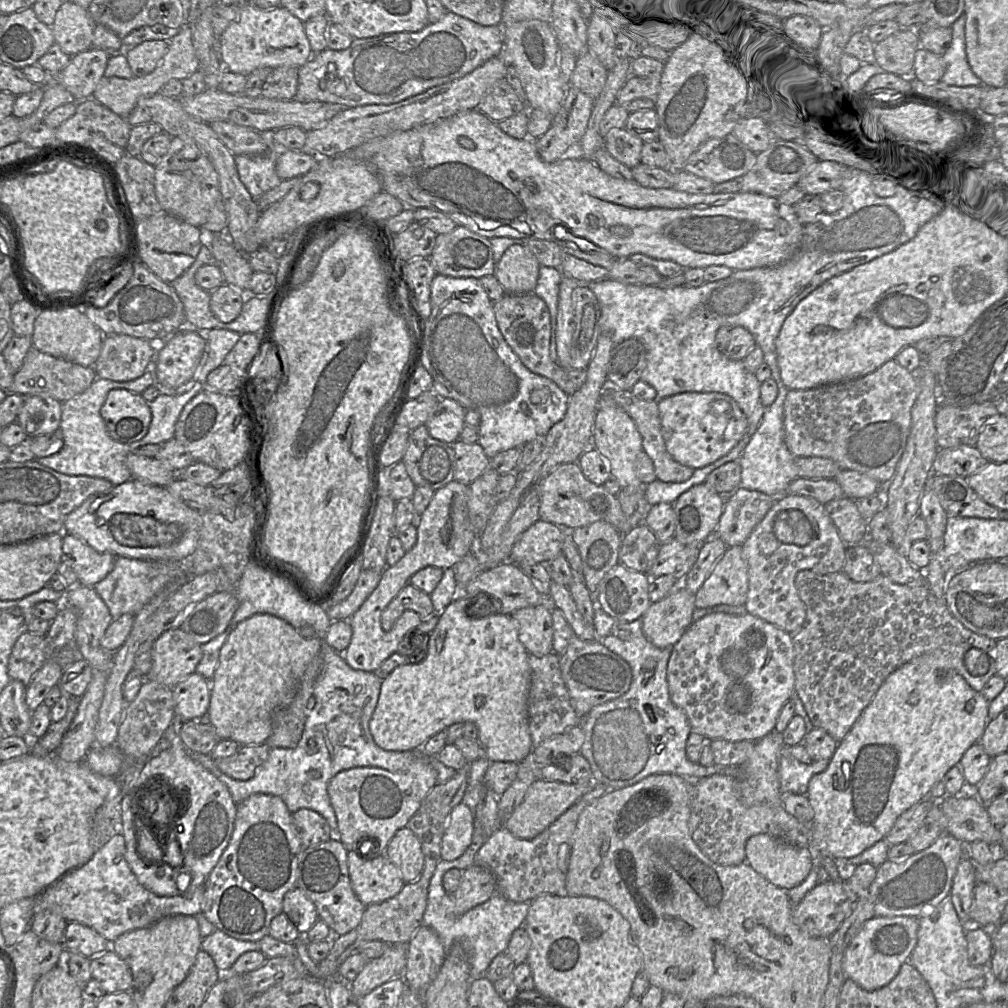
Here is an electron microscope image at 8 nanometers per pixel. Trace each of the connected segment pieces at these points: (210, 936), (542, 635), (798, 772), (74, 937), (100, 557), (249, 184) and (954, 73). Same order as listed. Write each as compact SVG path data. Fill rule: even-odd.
M202 913L194 916L202 937L201 949L207 952L220 972L229 973L237 959L248 951L259 951L259 942L233 938L217 929Z
M539 604L514 611L511 617L518 625L518 638L529 654L537 657L553 652L551 606Z
M781 756L778 768L781 794L807 794L812 776L824 771L829 763L830 760L822 759L805 764L793 757Z
M68 922L66 925L63 945L68 952L79 953L89 958L108 950L109 943L91 927L78 922Z
M63 533L62 560L68 562L78 576L78 583L94 587L113 569L116 556L99 552L82 539Z
M270 150L268 157L235 156L239 178L254 200L258 200L283 181L275 170L279 153L280 151Z
M963 14L953 23L952 41L950 47L943 55L945 72L941 81L949 86L968 87L980 86L982 81L971 70L965 47L965 22Z

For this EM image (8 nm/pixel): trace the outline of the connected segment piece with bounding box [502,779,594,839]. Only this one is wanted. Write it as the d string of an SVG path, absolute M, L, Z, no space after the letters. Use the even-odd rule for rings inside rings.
M536 779L528 788L521 804L504 822L502 827L509 830L515 837L532 839L543 832L558 817L565 813L584 794L589 792L594 782L566 784L562 782Z

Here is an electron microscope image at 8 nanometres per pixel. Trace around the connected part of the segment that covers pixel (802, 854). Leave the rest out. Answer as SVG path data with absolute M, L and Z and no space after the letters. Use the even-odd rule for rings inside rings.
M766 833L751 836L746 842L746 862L766 880L788 891L802 883L809 875L814 860L808 847L799 847Z

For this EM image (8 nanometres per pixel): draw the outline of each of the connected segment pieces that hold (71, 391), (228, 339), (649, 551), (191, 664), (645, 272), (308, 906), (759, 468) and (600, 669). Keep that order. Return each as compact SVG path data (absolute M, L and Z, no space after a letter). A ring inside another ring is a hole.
M32 346L24 359L22 367L17 372L15 372L11 387L9 390L4 391L8 393L21 394L23 396L49 396L60 402L65 402L74 396L83 393L87 388L89 388L96 378L97 374L94 367L85 367L65 359L45 354Z
M212 329L203 333L206 339L204 360L191 380L201 382L206 387L208 374L223 365L225 357L239 341L242 334L227 329Z
M645 523L623 534L619 550L619 563L626 569L647 574L652 567L661 544Z
M173 628L159 635L152 646L153 665L146 679L168 687L194 673L202 658L201 645L182 628Z
M629 258L615 259L608 278L632 285L659 285L663 280L654 268L634 263Z
M298 886L285 894L283 912L292 921L301 936L306 935L319 919L315 905Z
M765 363L771 370L773 378L778 386L778 395L775 401L768 407L765 407L763 418L743 450L738 462L741 467L740 487L746 490L762 492L773 497L780 497L787 492L789 484L797 477L797 466L795 457L788 450L784 440L784 401L789 389L783 384L778 365Z
M574 634L566 650L559 655L560 670L571 704L581 718L584 718L594 706L623 695L630 688L632 681L632 672L628 663L608 650L601 640L585 641Z

